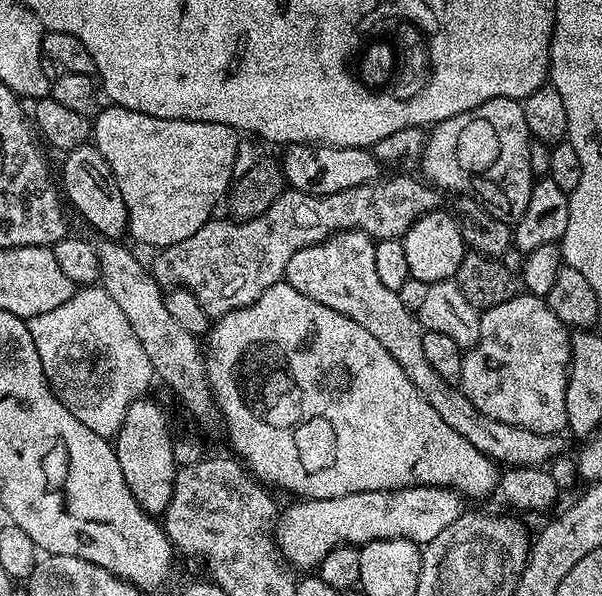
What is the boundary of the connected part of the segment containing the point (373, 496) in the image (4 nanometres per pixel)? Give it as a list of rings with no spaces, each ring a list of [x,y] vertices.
[[[423,484],[422,486],[414,486],[413,488],[395,488],[393,492],[390,490],[366,490],[358,494],[342,494],[338,498],[330,498],[329,500],[310,500],[305,499],[303,502],[292,502],[288,509],[279,513],[278,519],[274,524],[274,539],[278,545],[279,551],[282,553],[283,559],[287,561],[293,569],[308,568],[304,570],[315,569],[321,562],[322,558],[326,558],[326,554],[330,554],[330,550],[335,548],[337,544],[351,544],[353,546],[363,546],[370,543],[371,540],[409,540],[421,546],[430,543],[434,538],[438,538],[438,534],[442,534],[442,530],[446,530],[446,526],[450,526],[450,522],[454,522],[460,516],[462,511],[462,497],[460,493],[453,492],[451,488],[439,488],[437,484]]]

